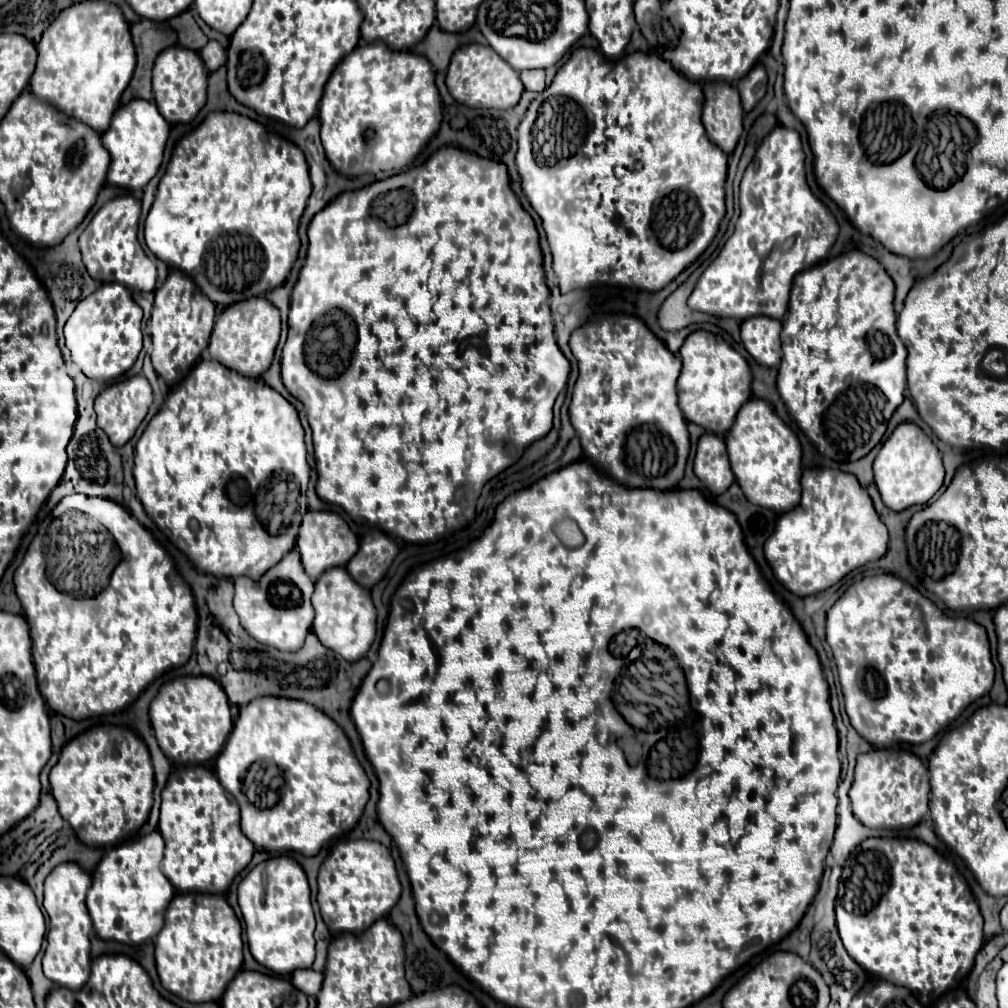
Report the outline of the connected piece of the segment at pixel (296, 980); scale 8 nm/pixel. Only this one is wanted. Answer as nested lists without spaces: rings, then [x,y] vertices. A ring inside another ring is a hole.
[[[306,968],[306,970],[296,970],[296,972],[292,974],[292,984],[294,984],[296,988],[300,988],[300,992],[304,992],[304,994],[308,994],[308,996],[314,996],[314,994],[320,992],[322,980],[324,980],[322,972],[314,972],[314,970],[310,970],[310,968]]]

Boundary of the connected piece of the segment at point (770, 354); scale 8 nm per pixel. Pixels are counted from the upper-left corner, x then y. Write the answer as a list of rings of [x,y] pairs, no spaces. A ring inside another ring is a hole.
[[[752,316],[742,322],[742,344],[758,364],[776,366],[782,358],[780,330],[780,320],[770,316]]]

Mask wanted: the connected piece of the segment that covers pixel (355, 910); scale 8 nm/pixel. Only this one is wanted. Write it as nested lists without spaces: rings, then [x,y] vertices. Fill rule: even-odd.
[[[342,840],[338,842],[318,872],[318,906],[322,920],[330,932],[364,932],[376,920],[386,918],[400,898],[402,886],[394,860],[386,846],[374,840]]]

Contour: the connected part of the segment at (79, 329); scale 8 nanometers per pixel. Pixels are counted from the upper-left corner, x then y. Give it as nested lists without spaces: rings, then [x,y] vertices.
[[[104,282],[90,296],[82,298],[64,326],[66,346],[72,354],[72,362],[94,380],[108,382],[132,368],[142,350],[140,332],[142,308],[132,300],[128,288],[118,282]]]

